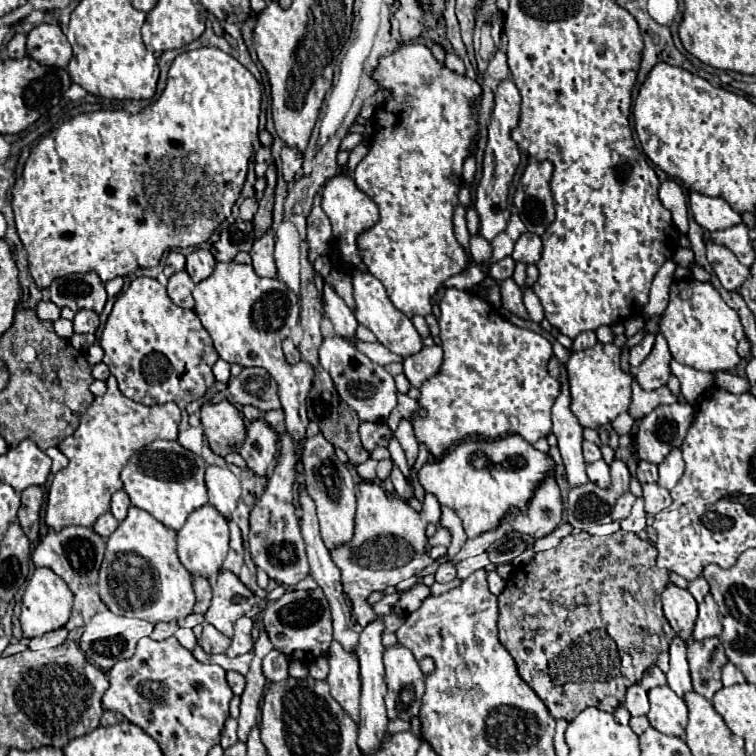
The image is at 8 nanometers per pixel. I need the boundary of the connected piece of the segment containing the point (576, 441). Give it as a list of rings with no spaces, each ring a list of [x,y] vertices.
[[[561,366],[561,382],[563,382],[563,390],[551,410],[551,420],[553,420],[551,432],[557,436],[559,442],[559,450],[567,470],[567,482],[571,488],[577,488],[587,484],[589,478],[585,474],[585,460],[581,450],[583,428],[577,424],[577,418],[569,410],[569,390],[567,390],[569,386],[567,386],[565,366]]]

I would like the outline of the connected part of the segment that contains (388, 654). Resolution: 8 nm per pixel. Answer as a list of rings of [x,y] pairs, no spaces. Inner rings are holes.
[[[395,644],[385,650],[383,664],[387,684],[387,716],[389,720],[401,718],[411,722],[411,718],[419,714],[421,696],[425,692],[425,676],[413,654],[401,644]]]

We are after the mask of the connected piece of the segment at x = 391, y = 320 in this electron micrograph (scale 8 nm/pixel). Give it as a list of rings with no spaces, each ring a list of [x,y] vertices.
[[[353,272],[353,296],[355,296],[355,302],[357,302],[355,318],[359,320],[359,324],[369,328],[385,348],[389,348],[391,352],[395,352],[403,358],[409,358],[409,356],[421,352],[423,338],[415,330],[411,318],[405,316],[401,310],[397,310],[393,306],[393,302],[387,298],[387,292],[385,292],[383,284],[373,274]]]

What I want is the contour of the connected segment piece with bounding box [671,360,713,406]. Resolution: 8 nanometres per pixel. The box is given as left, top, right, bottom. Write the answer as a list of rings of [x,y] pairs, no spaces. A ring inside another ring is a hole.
[[[671,360],[671,372],[681,382],[681,394],[685,398],[685,402],[691,406],[697,406],[703,400],[707,388],[711,386],[713,374],[711,372],[699,372],[695,368],[683,366],[677,360]]]

